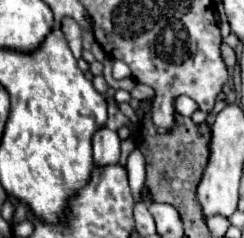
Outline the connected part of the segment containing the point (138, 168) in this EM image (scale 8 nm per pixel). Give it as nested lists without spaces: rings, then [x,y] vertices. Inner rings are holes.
[[[134,148],[128,156],[128,164],[126,164],[126,170],[128,170],[128,180],[130,180],[130,188],[134,192],[134,200],[138,202],[140,200],[140,190],[144,186],[144,180],[146,180],[146,174],[144,174],[144,156],[138,148]]]

